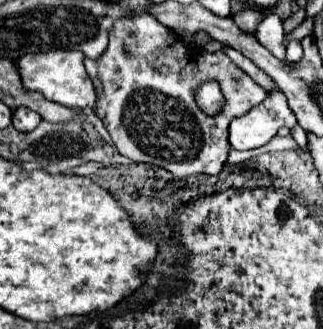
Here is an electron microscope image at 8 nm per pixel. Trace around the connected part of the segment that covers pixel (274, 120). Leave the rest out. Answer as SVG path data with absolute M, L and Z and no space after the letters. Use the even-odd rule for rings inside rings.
M271 90L267 98L255 106L245 116L231 122L229 142L235 150L253 150L267 144L281 126L293 128L297 124L295 114L291 114L287 100L281 92Z

